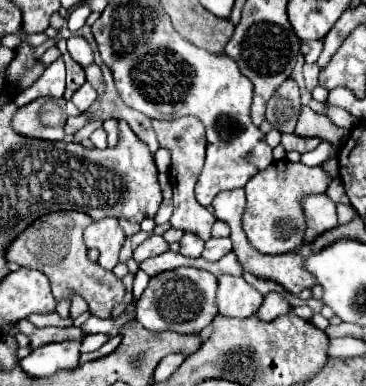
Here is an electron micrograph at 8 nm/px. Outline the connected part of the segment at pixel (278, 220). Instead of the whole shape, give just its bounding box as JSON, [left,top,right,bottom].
[242,160,330,254]

